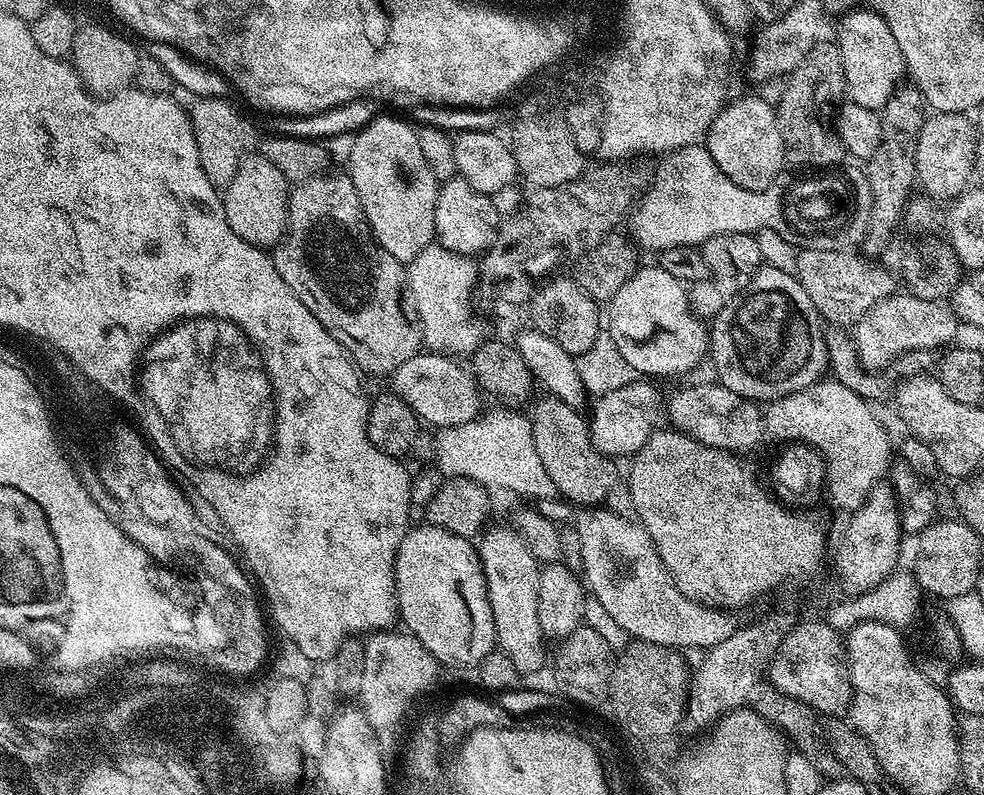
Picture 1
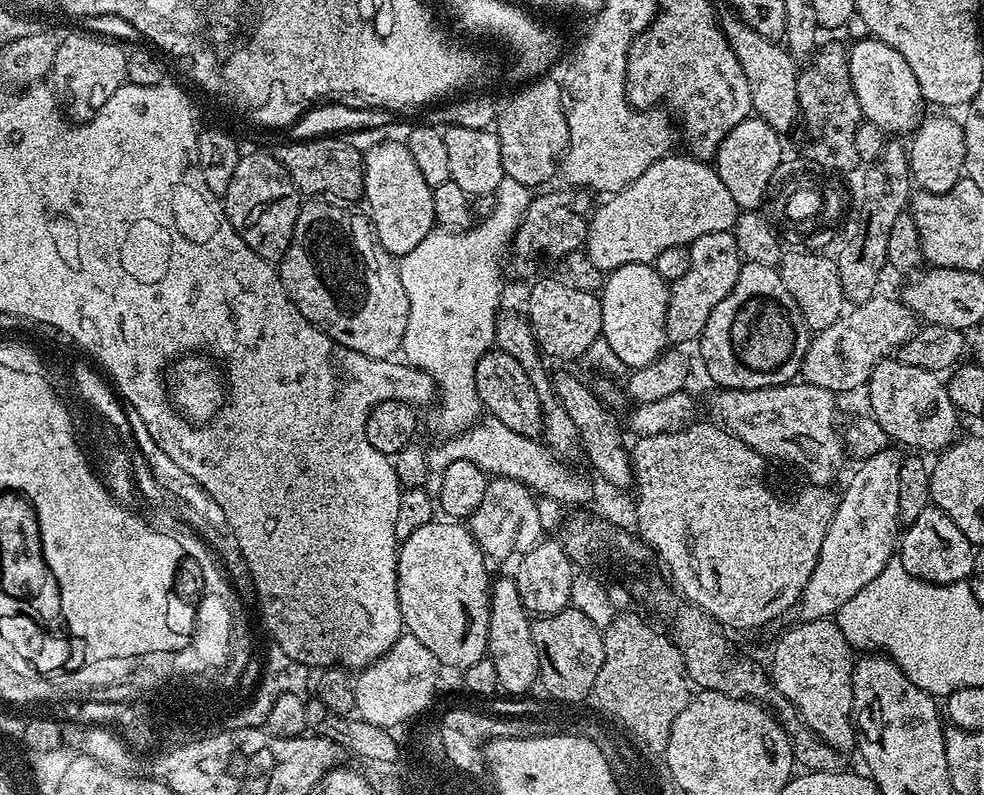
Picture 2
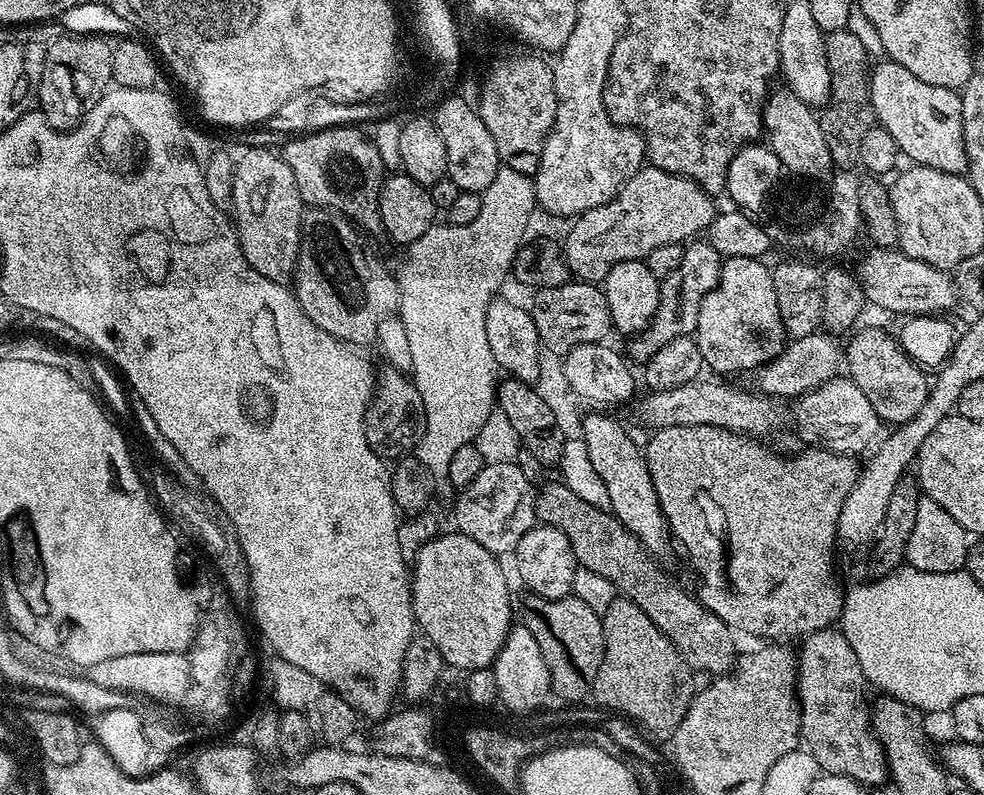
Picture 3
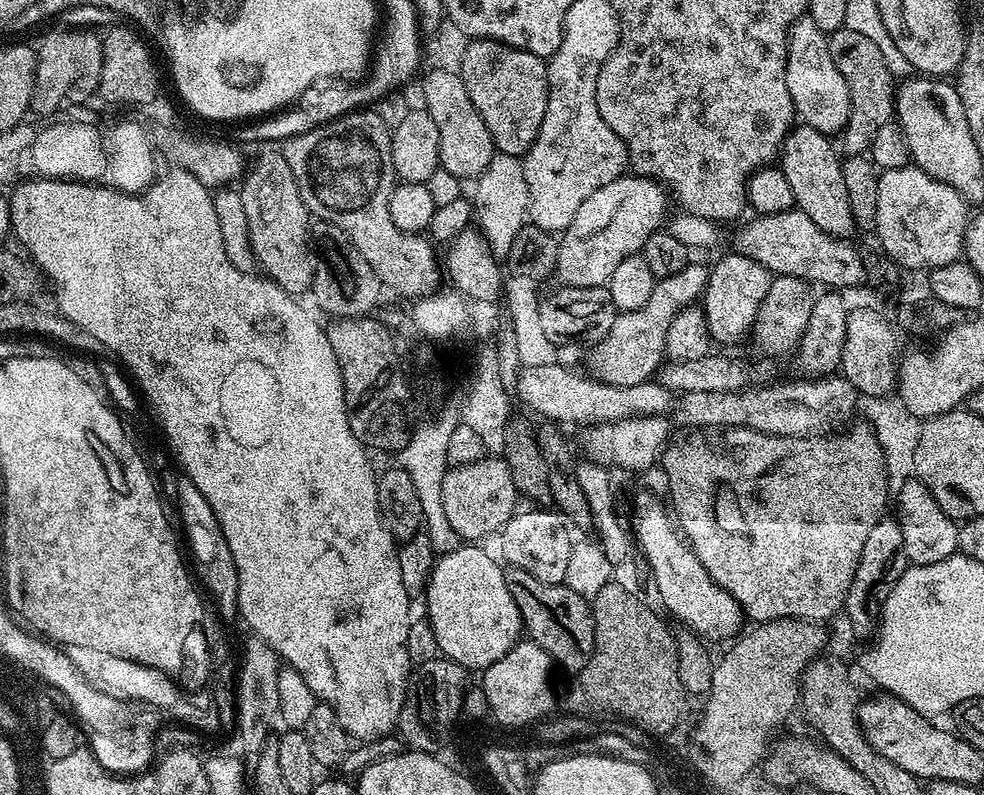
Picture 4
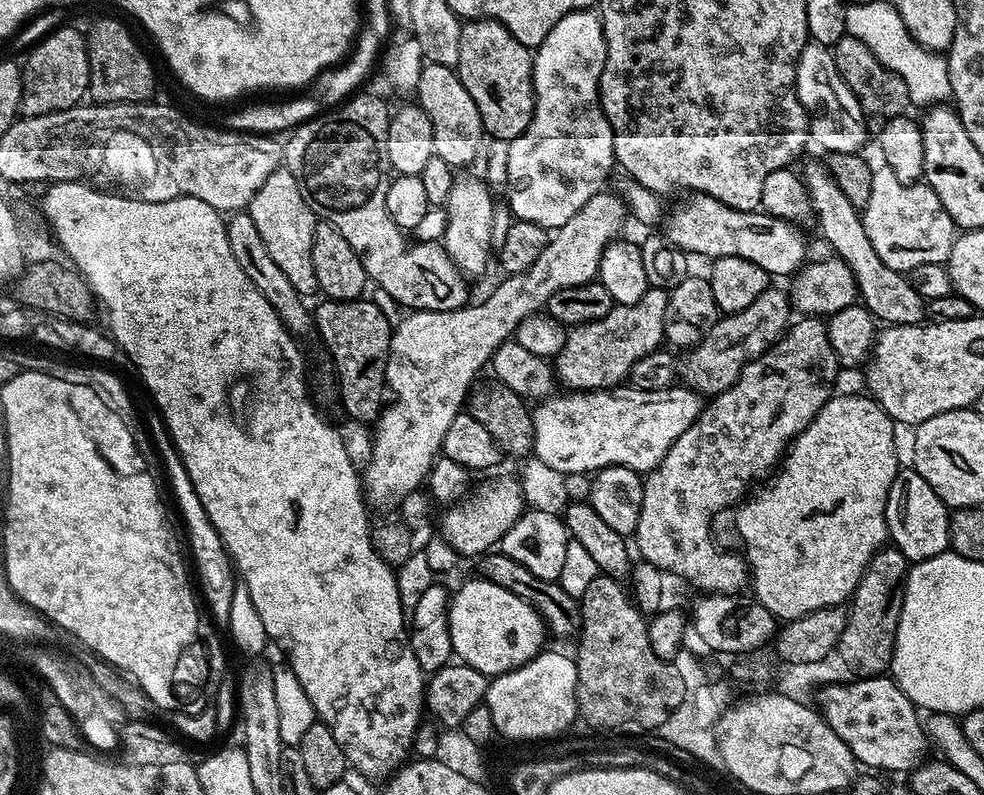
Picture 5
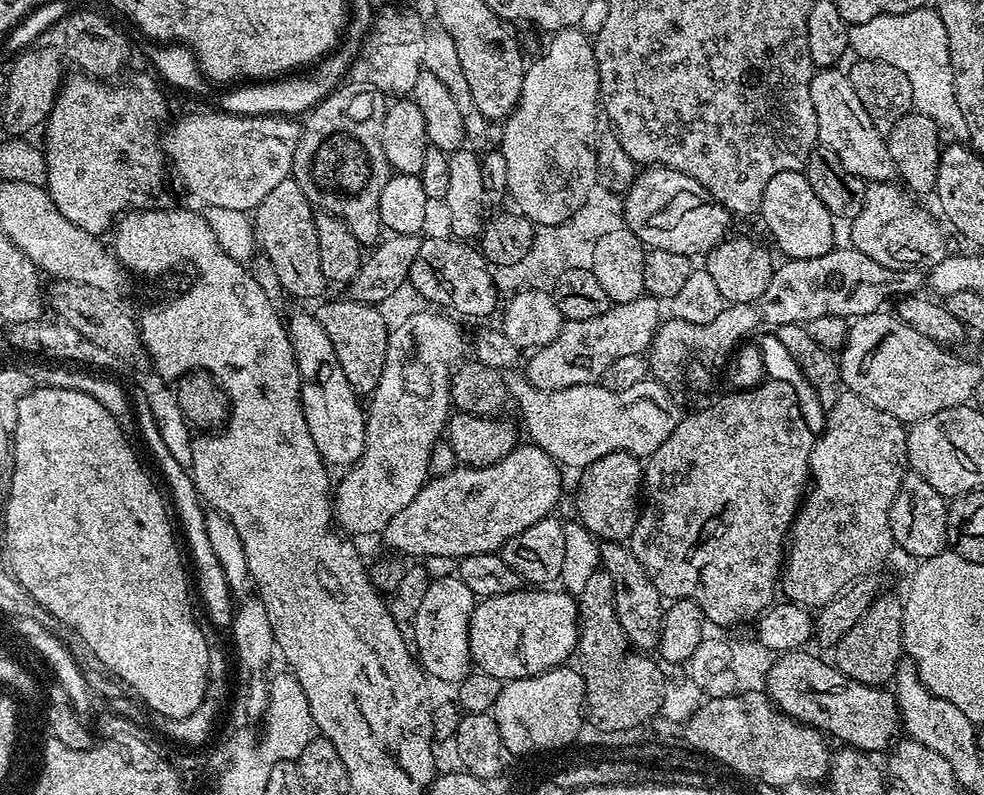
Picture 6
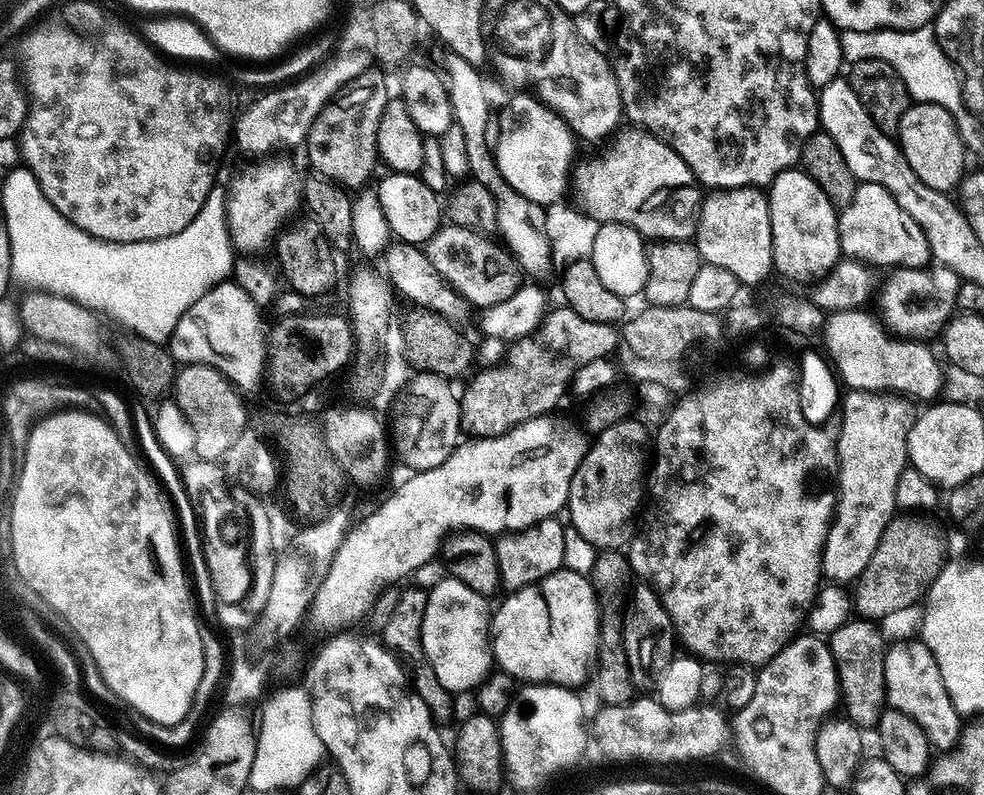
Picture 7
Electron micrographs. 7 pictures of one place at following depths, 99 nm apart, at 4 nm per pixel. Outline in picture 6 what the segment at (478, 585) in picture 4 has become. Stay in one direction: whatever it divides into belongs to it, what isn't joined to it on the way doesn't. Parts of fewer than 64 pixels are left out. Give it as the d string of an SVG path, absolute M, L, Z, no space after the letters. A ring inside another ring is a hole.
M521 590L481 599L472 611L468 627L468 645L473 665L479 671L498 678L501 682L521 680L527 676L537 676L569 663L568 655L576 652L576 642L580 639L578 604L563 590Z

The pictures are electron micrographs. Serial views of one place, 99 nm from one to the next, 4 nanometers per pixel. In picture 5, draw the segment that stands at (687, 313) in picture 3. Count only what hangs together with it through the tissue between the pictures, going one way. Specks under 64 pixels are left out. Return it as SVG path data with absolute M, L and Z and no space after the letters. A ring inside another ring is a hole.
M649 286L646 294L633 304L616 304L602 317L589 324L575 325L568 332L562 350L554 358L555 379L565 384L568 390L609 390L629 379L634 362L646 358L646 354L657 351L665 343L664 319L668 292L663 288Z

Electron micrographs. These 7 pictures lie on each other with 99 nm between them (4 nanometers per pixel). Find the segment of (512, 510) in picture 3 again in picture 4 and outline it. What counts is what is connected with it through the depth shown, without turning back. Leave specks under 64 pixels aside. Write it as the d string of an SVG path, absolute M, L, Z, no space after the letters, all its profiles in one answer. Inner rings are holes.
M496 454L485 455L483 460L475 460L469 464L449 467L446 478L442 478L442 507L446 510L450 526L454 526L454 530L464 542L484 542L480 540L487 536L495 537L506 521L516 515L516 496L518 497L518 489L511 476L511 468L504 458Z

